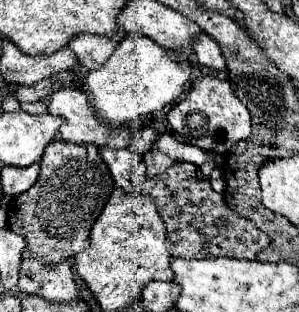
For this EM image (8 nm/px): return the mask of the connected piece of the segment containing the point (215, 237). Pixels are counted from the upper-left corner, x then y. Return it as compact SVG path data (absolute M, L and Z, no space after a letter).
M174 162L160 176L146 178L142 194L154 198L168 230L168 252L174 258L194 260L228 256L236 260L254 260L258 252L268 248L268 236L264 236L264 232L260 232L250 220L234 214L224 202L224 196L212 190L210 180L196 164Z

